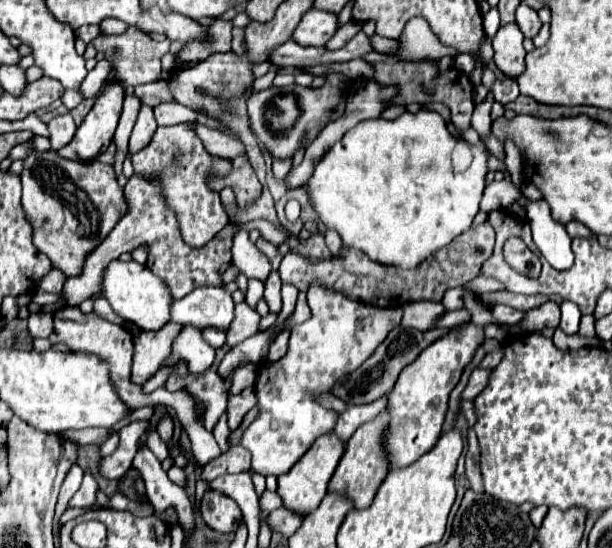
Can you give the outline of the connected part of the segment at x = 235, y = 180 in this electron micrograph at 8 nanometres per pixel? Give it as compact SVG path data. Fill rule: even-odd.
M236 157L236 159L232 159L232 163L234 163L234 169L224 177L224 181L214 179L210 185L216 187L216 191L220 191L224 185L232 187L236 193L236 199L238 199L238 207L244 211L248 205L252 205L254 201L260 199L262 183L258 181L254 169L250 167L250 163L244 157Z

